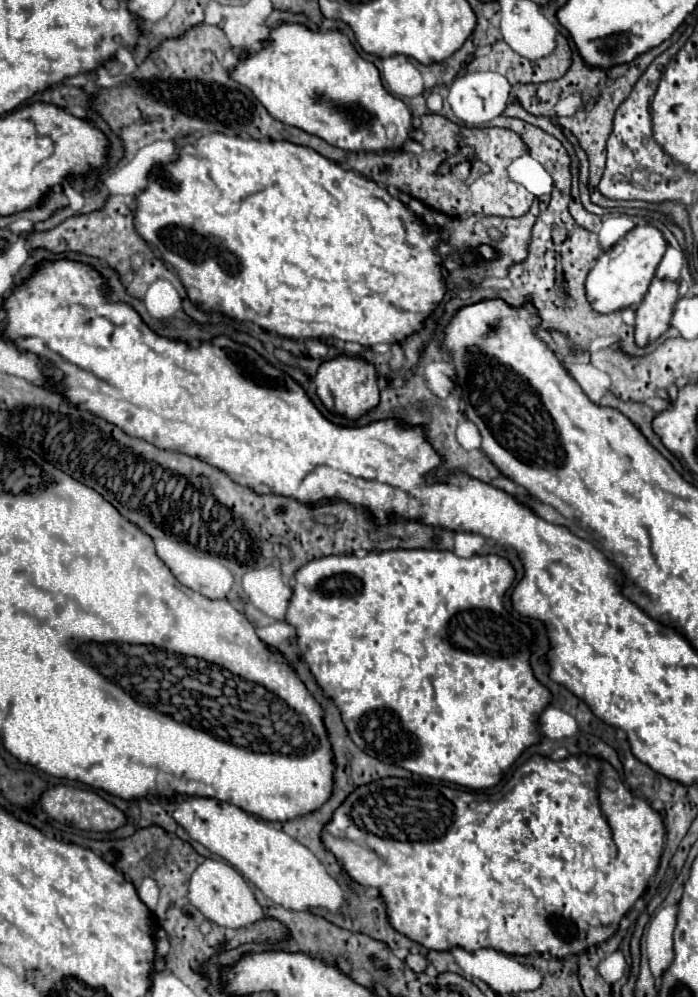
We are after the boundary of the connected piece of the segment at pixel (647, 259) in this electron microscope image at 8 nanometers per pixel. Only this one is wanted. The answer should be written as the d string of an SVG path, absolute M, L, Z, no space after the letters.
M636 226L608 252L604 252L586 278L586 298L598 314L612 314L628 306L638 306L654 278L654 270L666 252L666 240L654 226Z

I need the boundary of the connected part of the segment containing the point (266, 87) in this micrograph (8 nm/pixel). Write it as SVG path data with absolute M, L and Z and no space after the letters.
M280 22L270 30L262 50L238 56L230 78L246 86L274 120L298 126L342 150L394 150L408 140L412 130L408 106L384 88L378 68L354 50L352 42L340 30L310 30L302 24Z

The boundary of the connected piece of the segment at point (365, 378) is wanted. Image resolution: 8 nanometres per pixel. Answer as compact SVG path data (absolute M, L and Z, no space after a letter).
M338 354L336 358L320 364L320 368L318 368L316 376L314 376L314 382L316 382L316 390L318 390L318 396L320 396L322 404L330 412L334 408L338 414L342 414L342 416L346 416L350 420L356 420L364 412L374 408L378 404L378 398L380 398L374 364L366 362L364 358Z

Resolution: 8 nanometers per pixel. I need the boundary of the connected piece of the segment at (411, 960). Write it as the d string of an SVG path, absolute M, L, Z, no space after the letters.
M408 954L408 958L406 958L406 964L414 970L414 972L424 972L426 970L426 966L428 966L428 962L426 962L426 958L422 956L422 954Z

